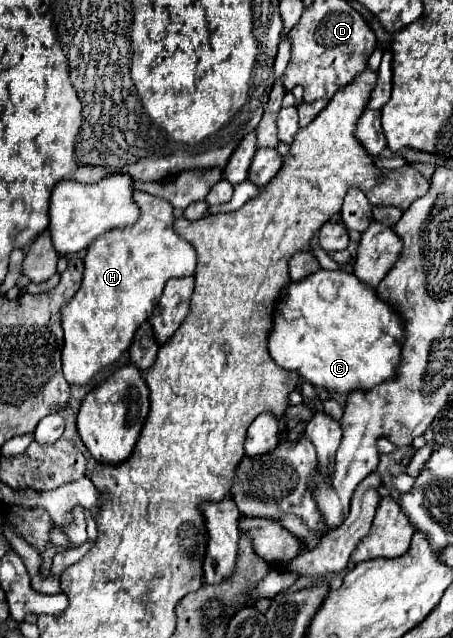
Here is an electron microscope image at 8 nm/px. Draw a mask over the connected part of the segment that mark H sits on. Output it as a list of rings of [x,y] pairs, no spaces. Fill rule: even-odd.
[[[138,191],[134,199],[142,209],[138,223],[124,229],[108,231],[88,247],[84,257],[82,287],[70,299],[70,303],[62,307],[62,327],[64,327],[62,365],[64,375],[72,375],[72,385],[90,383],[94,375],[116,363],[130,349],[136,329],[154,313],[154,307],[162,295],[166,281],[194,275],[196,253],[186,239],[174,233],[174,215],[172,215],[174,207],[170,207],[170,203],[166,203],[164,199],[158,199],[144,191]]]

